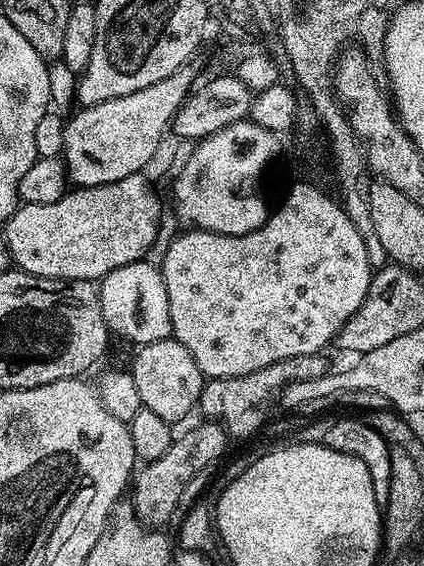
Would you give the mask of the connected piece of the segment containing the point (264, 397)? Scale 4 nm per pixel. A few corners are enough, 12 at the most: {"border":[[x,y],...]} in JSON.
{"border":[[298,355],[243,377],[212,377],[197,408],[231,438],[266,421],[270,396],[332,365]]}

